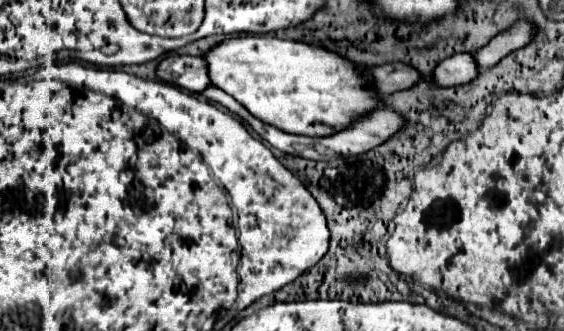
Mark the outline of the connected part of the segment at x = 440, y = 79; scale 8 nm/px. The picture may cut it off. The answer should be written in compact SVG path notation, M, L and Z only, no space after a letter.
M463 52L463 54L453 54L451 58L443 60L437 68L435 68L435 82L439 86L457 86L457 84L465 84L471 82L479 76L479 68L477 68L477 60L471 52Z

